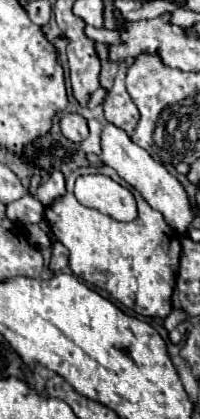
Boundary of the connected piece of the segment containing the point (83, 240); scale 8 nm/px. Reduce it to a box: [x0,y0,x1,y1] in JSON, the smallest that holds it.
[45,165,181,317]

